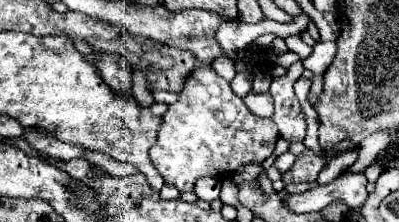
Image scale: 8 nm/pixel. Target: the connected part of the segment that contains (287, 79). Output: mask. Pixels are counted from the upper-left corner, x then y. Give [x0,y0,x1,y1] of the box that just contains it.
[271,60,305,142]

